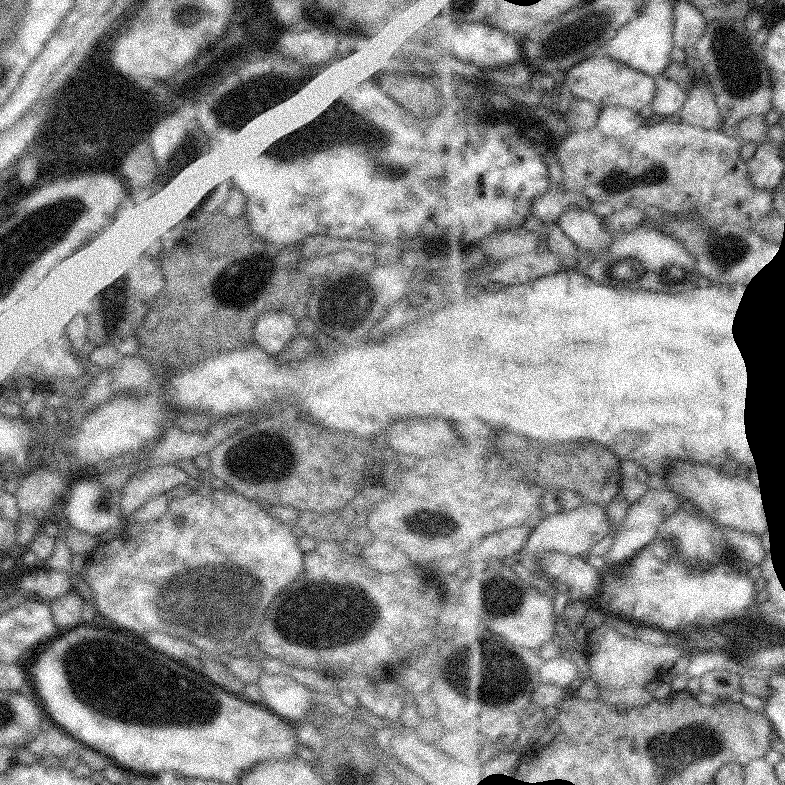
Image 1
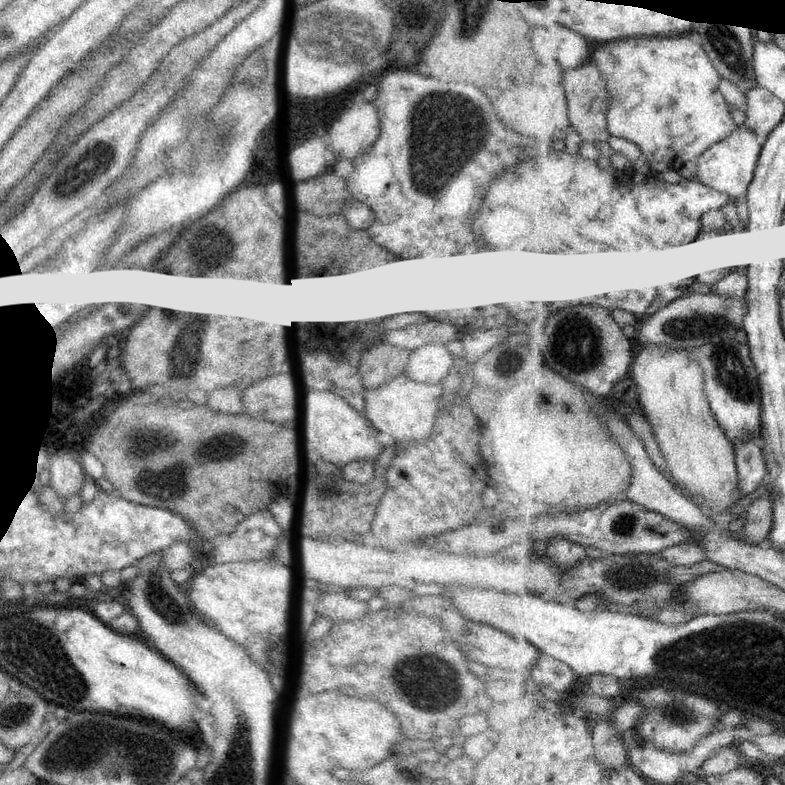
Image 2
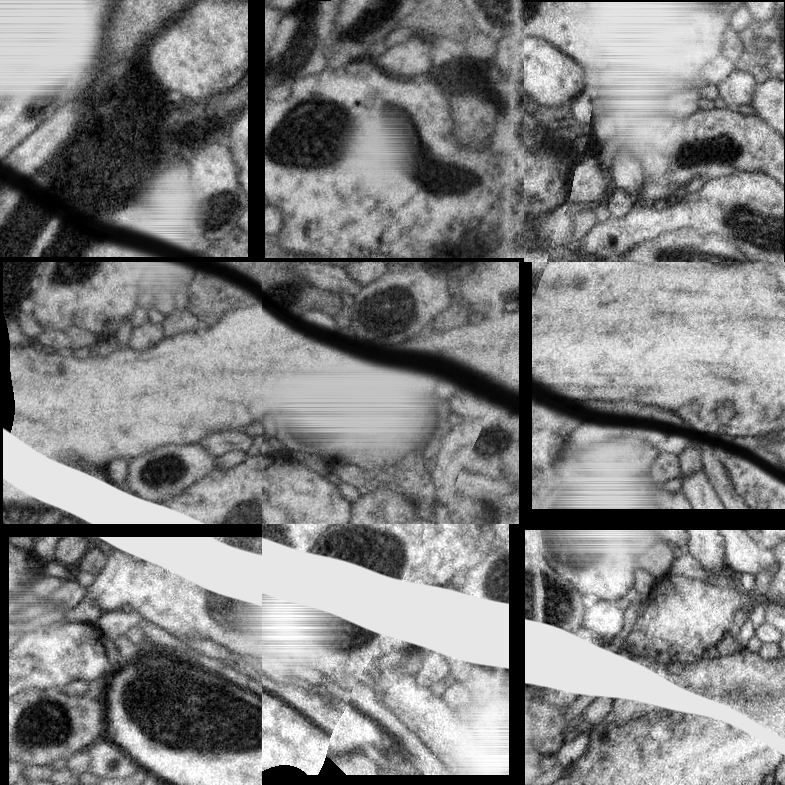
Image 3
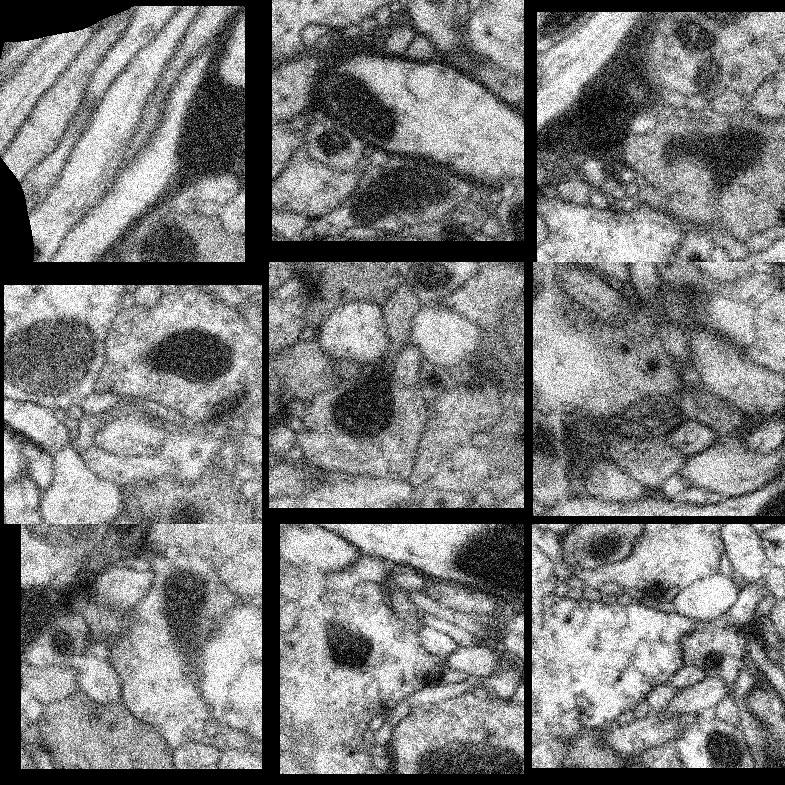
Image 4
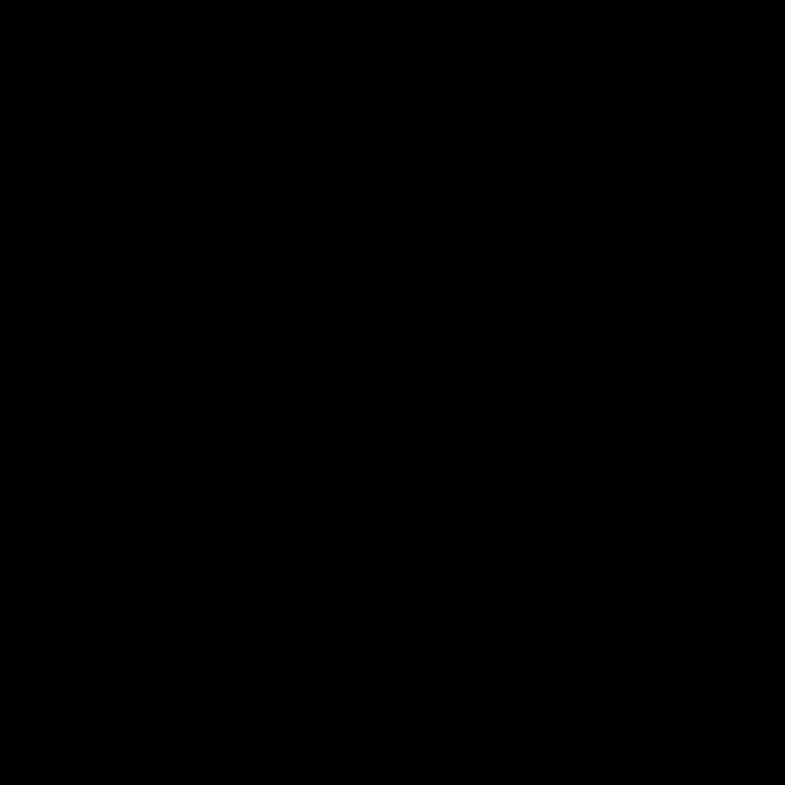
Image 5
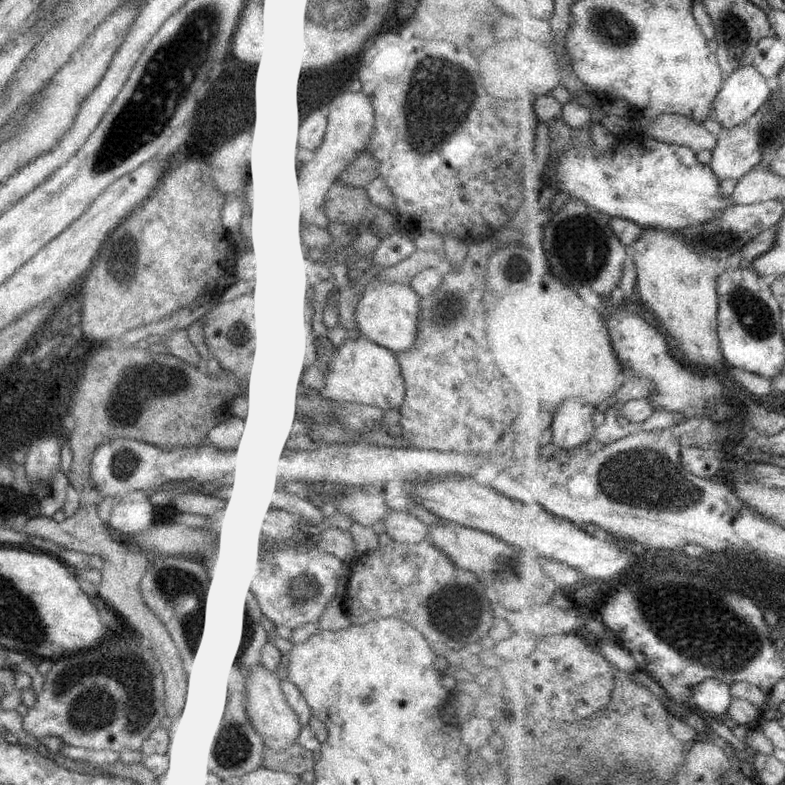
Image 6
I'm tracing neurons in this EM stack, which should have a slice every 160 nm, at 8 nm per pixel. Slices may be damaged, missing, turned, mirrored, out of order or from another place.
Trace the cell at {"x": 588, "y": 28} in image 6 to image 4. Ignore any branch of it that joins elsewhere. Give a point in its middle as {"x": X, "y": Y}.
{"x": 684, "y": 543}

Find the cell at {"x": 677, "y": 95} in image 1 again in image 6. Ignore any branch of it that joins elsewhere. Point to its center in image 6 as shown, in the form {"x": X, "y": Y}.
{"x": 772, "y": 52}

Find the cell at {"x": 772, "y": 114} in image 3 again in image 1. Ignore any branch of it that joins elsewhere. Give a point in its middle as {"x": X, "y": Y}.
{"x": 702, "y": 111}

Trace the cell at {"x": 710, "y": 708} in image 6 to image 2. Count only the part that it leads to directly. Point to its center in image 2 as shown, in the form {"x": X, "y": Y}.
{"x": 666, "y": 768}

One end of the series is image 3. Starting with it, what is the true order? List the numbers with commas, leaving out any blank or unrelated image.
3, 1, 4, 2, 6

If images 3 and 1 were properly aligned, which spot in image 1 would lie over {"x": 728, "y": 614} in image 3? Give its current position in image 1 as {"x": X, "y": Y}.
{"x": 660, "y": 659}

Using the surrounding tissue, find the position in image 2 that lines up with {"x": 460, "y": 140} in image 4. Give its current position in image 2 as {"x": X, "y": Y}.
{"x": 159, "y": 718}

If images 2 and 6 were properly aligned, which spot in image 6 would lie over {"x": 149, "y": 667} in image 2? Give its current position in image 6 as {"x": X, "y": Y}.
{"x": 115, "y": 618}

